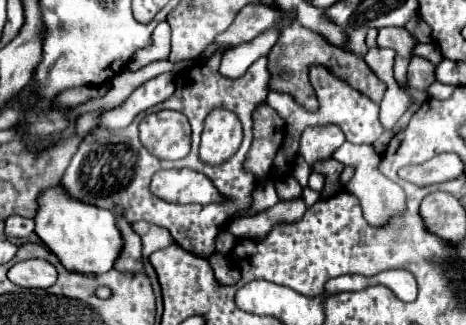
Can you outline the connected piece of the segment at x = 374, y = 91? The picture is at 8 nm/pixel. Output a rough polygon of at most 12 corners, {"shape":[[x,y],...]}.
{"shape":[[298,21],[268,53],[270,89],[318,109],[308,69],[322,65],[380,103],[386,83],[362,57]]}

